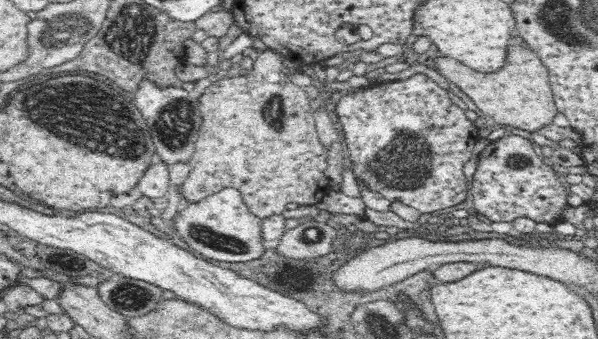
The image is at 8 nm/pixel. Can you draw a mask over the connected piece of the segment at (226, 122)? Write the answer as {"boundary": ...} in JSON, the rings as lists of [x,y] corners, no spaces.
{"boundary":[[[264,50],[257,56],[256,61],[253,62],[253,67],[246,75],[238,75],[231,78],[224,78],[218,81],[212,82],[208,85],[205,92],[199,96],[198,107],[202,114],[202,125],[198,131],[198,139],[196,140],[196,151],[194,155],[190,157],[191,170],[186,178],[186,181],[180,185],[180,194],[186,198],[188,202],[197,202],[218,190],[225,187],[234,187],[238,191],[242,192],[242,198],[244,203],[250,208],[250,211],[260,219],[270,217],[274,214],[284,213],[286,205],[290,203],[298,203],[298,205],[314,205],[318,203],[322,197],[328,195],[330,191],[330,185],[328,184],[328,178],[324,175],[326,171],[326,158],[327,149],[321,144],[319,138],[318,127],[315,124],[314,108],[310,106],[310,99],[306,94],[306,89],[302,86],[290,82],[288,74],[282,73],[284,69],[284,58],[281,54],[278,54],[274,50]]]}

